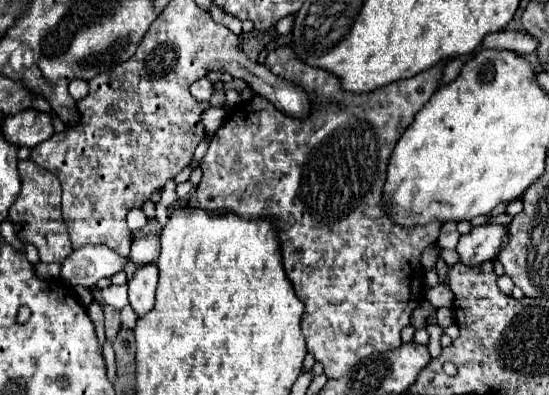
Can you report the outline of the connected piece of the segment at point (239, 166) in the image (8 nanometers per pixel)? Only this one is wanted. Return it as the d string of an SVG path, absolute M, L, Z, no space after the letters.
M278 47L268 53L264 65L274 75L300 85L318 101L318 109L314 109L308 119L292 119L260 95L250 103L238 105L230 113L230 119L212 137L210 147L200 161L202 181L194 195L188 197L186 205L210 213L234 213L244 219L268 217L276 223L284 271L304 303L302 333L306 337L306 351L324 365L324 375L328 379L338 379L360 359L376 351L400 347L400 331L410 325L412 311L424 301L424 269L420 257L428 245L438 241L442 223L430 221L428 225L414 227L394 223L384 209L382 189L392 149L400 135L412 125L414 115L436 91L444 61L416 77L362 95L342 91L336 77L296 61L288 47Z

